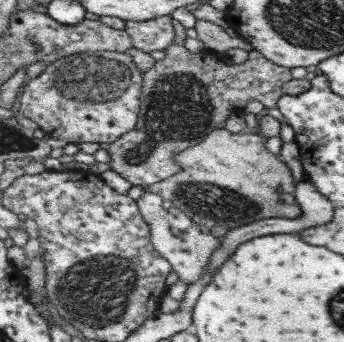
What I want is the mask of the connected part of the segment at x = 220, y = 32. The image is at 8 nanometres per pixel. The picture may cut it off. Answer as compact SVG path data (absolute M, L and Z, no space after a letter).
M204 18L198 20L195 27L197 37L204 43L207 51L214 51L224 56L226 51L230 49L242 49L247 52L252 52L253 45L246 39L226 33L226 26L222 23L215 24L211 19Z

